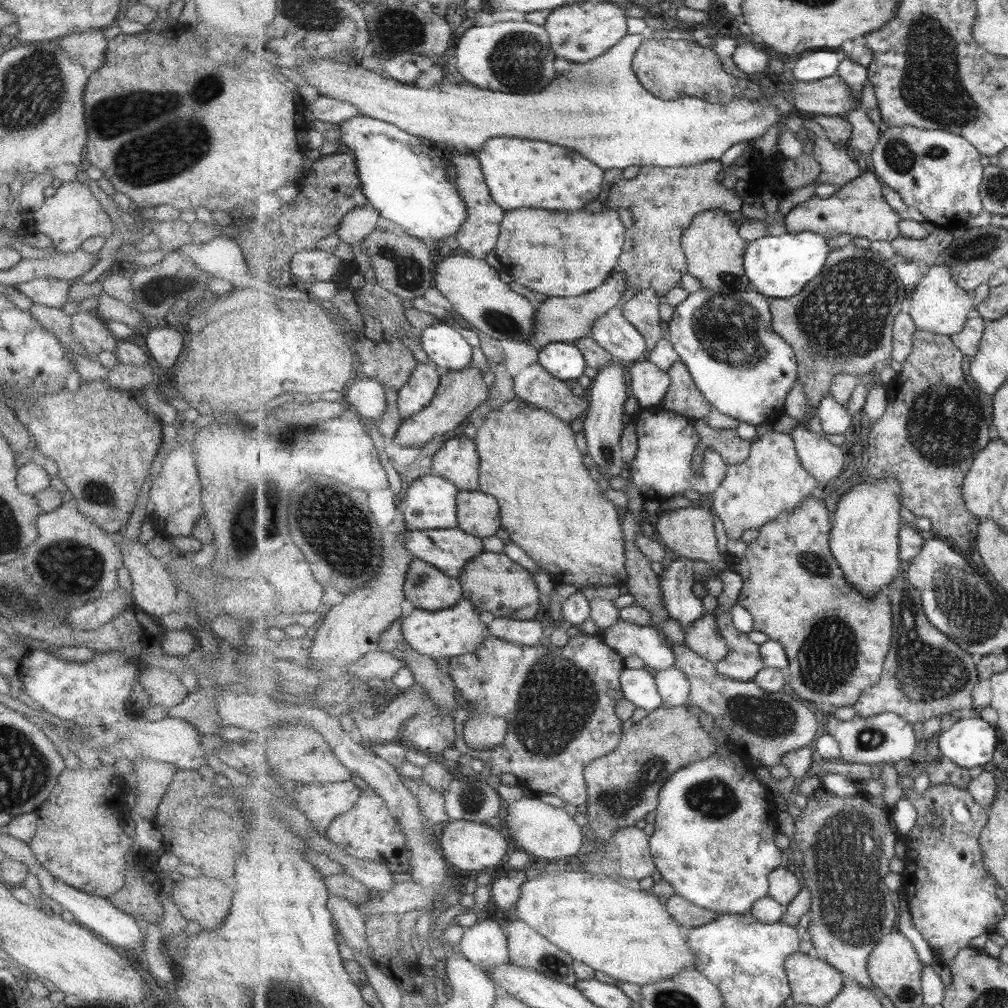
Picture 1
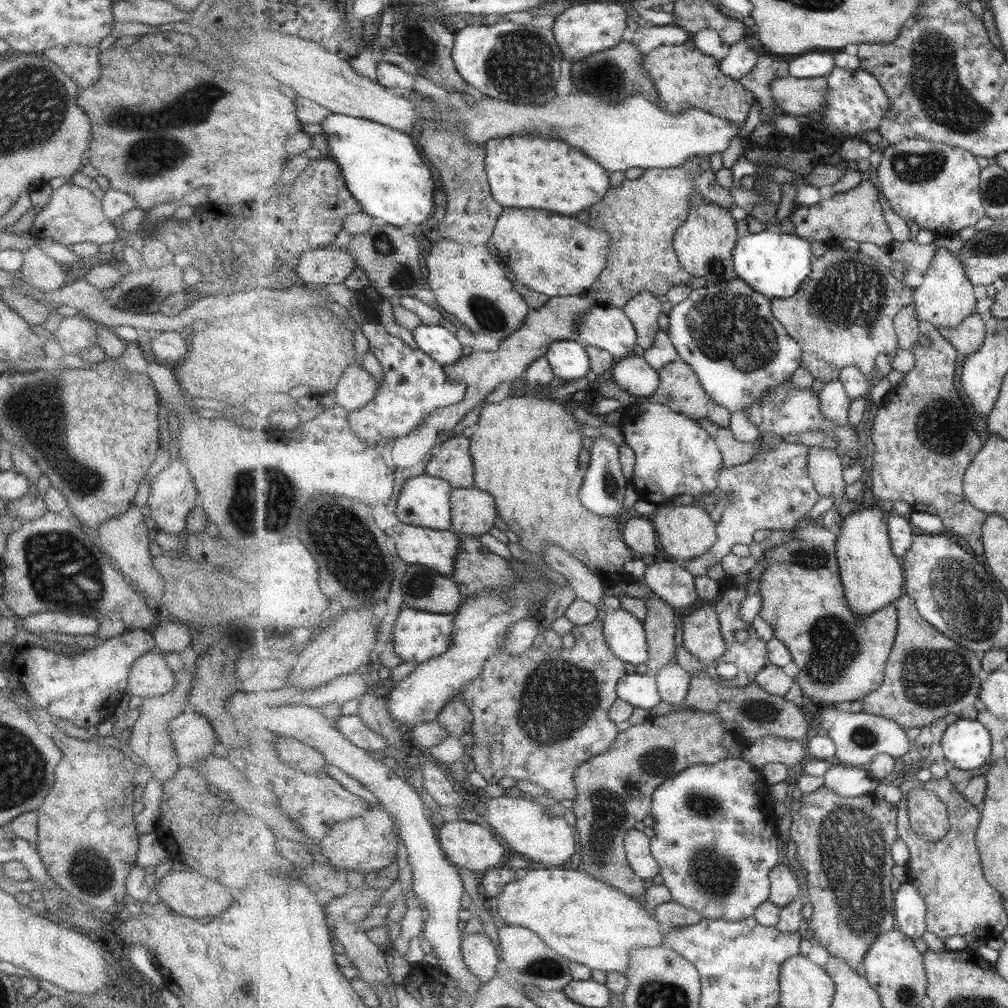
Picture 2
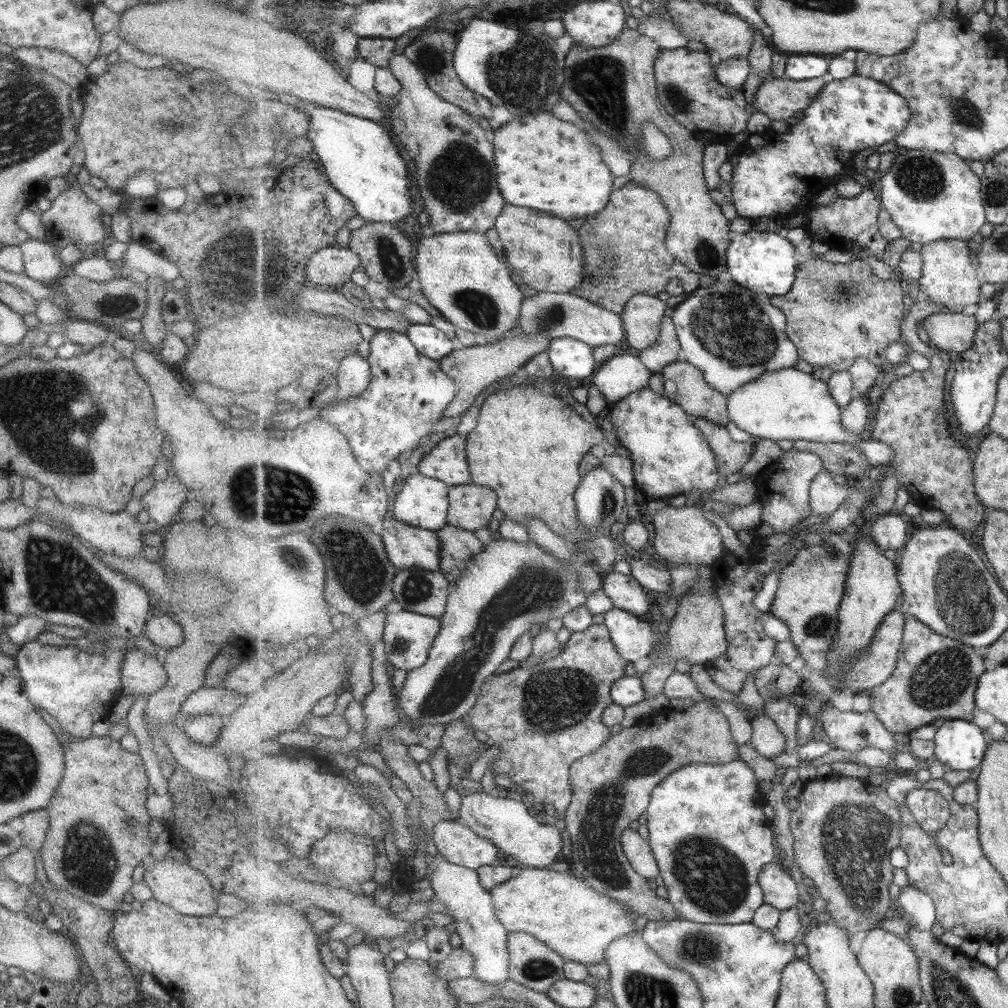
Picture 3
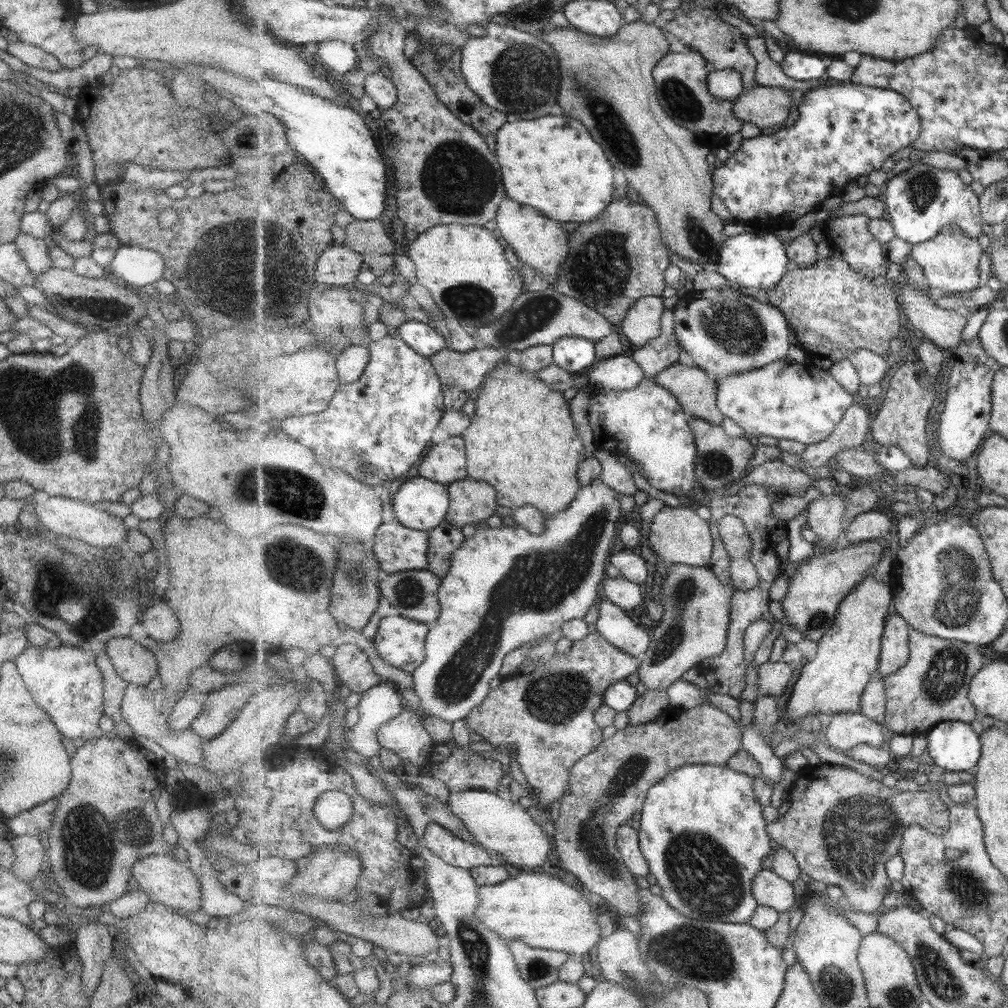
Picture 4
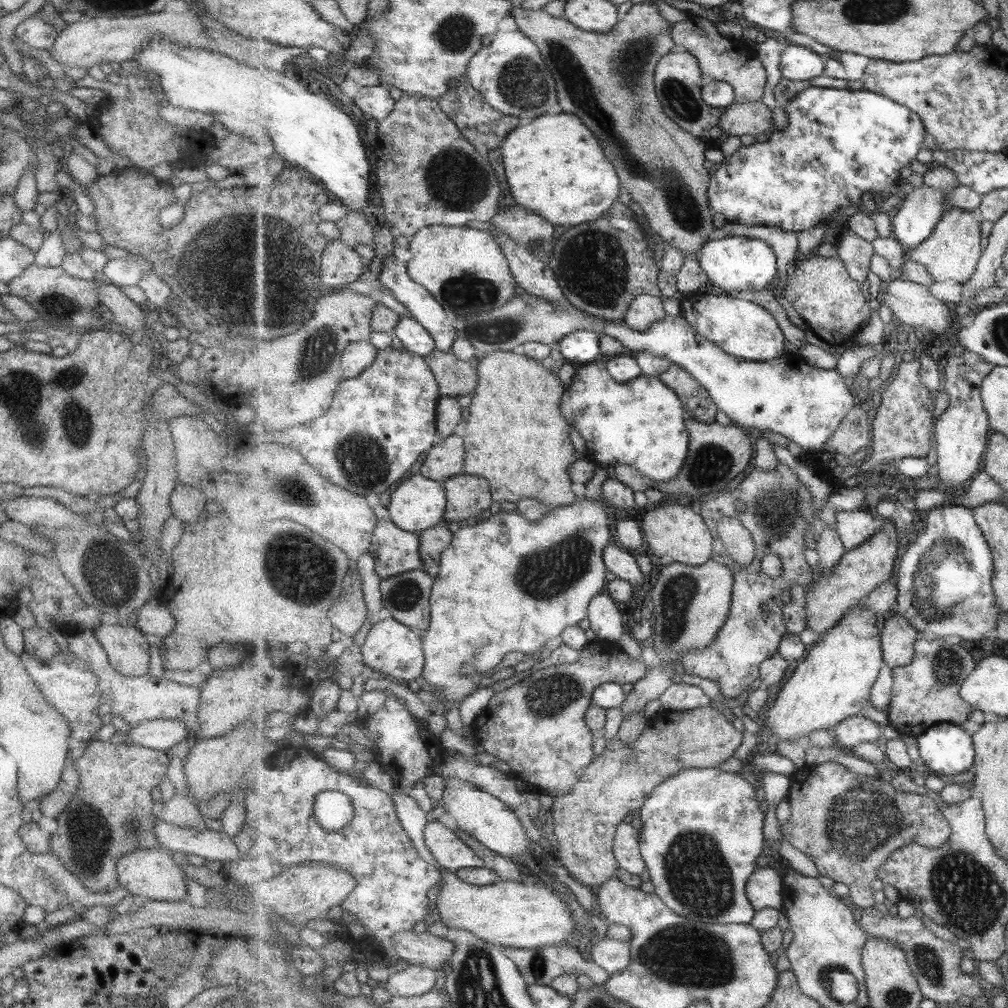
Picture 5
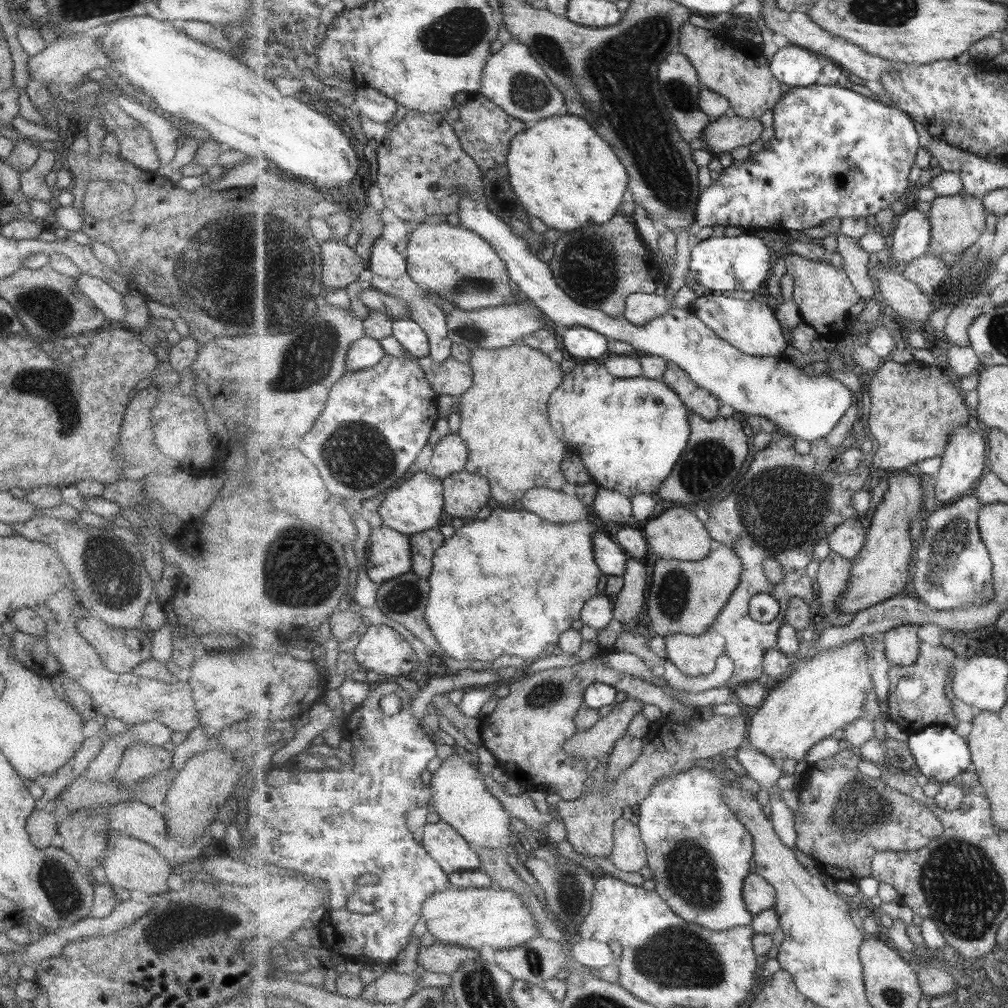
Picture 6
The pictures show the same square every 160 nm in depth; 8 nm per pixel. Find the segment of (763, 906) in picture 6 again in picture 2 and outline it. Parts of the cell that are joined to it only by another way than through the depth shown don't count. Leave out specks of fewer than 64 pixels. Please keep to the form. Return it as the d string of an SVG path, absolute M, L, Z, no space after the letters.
M777 864L770 874L771 894L770 901L775 906L789 906L803 895L797 876L787 866Z

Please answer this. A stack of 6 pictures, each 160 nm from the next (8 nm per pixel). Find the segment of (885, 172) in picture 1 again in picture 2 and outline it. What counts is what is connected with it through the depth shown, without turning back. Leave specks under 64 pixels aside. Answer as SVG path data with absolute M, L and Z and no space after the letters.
M909 139L884 148L881 163L876 174L880 190L891 203L893 210L908 222L916 222L923 230L929 230L937 236L957 235L963 228L975 226L986 216L983 194L980 191L982 170L977 158L964 148L955 148L942 142L927 142L921 139Z

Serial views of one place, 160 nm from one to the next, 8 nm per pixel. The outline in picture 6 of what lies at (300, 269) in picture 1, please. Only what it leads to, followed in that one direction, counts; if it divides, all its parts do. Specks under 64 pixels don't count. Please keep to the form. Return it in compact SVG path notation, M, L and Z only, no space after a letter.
M332 238L321 244L321 247L323 282L328 284L330 290L347 288L351 282L359 280L363 270L369 268L369 263L344 241Z

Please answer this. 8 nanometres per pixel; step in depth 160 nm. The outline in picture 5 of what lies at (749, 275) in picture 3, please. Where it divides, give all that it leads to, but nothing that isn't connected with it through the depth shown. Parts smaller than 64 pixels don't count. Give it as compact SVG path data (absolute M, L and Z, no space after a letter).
M746 236L723 237L707 241L698 255L698 261L707 273L710 282L722 290L762 291L771 282L782 278L778 256L765 240Z

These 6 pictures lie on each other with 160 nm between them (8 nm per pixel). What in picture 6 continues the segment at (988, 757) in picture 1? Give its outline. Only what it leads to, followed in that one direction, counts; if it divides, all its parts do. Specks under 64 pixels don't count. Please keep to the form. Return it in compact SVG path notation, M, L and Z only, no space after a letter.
M933 725L925 727L921 732L910 735L907 746L911 750L913 759L920 772L929 778L935 778L940 785L953 780L961 772L965 772L972 762L972 752L966 737L955 733L953 727L948 725Z

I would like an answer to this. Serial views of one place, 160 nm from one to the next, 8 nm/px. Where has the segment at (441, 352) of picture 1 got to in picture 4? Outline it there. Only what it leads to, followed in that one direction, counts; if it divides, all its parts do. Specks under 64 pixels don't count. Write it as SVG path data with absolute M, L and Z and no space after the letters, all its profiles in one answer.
M412 320L399 328L403 341L423 357L435 356L449 347L447 340L429 324Z

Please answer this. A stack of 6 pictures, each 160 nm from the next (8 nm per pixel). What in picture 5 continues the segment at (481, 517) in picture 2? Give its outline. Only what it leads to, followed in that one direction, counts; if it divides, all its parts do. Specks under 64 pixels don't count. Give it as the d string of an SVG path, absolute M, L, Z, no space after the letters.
M465 472L452 476L443 482L446 487L448 505L445 522L457 522L473 516L479 519L483 510L496 509L492 498L490 482L483 477L470 475Z

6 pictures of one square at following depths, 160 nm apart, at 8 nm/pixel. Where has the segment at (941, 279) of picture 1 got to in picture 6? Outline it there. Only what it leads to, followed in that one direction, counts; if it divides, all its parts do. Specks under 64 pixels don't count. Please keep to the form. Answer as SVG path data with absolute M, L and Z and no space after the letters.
M973 195L937 196L931 202L931 209L928 212L932 224L932 246L930 254L948 259L956 259L965 248L973 246L987 230L987 207L983 200Z

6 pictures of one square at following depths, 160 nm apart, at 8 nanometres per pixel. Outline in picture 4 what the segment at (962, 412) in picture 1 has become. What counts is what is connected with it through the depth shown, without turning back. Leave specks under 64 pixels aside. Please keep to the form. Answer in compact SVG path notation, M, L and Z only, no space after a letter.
M927 342L923 344L921 350L929 350L929 378L922 380L917 376L918 366L915 360L906 360L906 362L895 365L891 376L890 387L888 388L886 398L880 410L877 411L877 417L872 422L871 434L874 440L881 446L897 446L905 451L905 454L911 458L915 467L922 468L929 465L929 414L937 398L939 374L942 370L941 364L945 364L943 352L937 344Z

